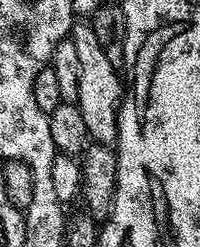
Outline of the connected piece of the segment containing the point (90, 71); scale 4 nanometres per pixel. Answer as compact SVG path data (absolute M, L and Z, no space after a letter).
M90 23L76 24L69 34L73 47L77 47L77 67L79 68L79 87L77 106L85 119L88 138L96 145L114 146L119 139L119 104L123 102L125 90L119 82L117 66L109 63L109 55L101 47L97 35L93 35Z

